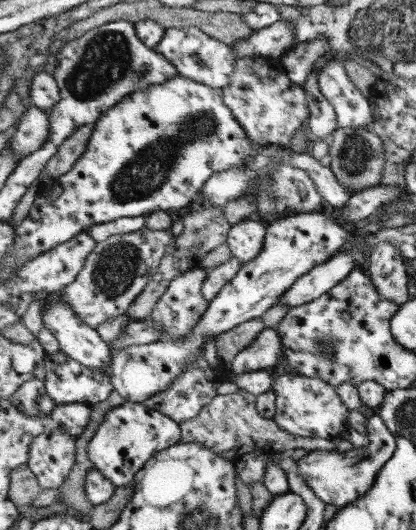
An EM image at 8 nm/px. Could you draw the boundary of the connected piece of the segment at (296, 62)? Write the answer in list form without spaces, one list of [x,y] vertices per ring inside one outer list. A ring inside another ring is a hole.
[[[313,39],[313,41],[303,41],[297,43],[277,59],[280,66],[287,73],[287,77],[293,83],[302,86],[305,84],[305,79],[309,76],[315,60],[320,55],[324,54],[328,48],[328,39]]]

